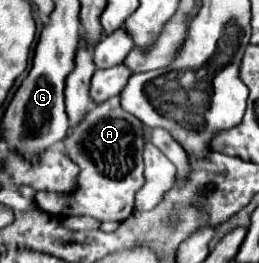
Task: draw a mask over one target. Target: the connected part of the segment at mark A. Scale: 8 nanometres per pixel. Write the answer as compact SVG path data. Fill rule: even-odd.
M111 97L99 103L87 113L83 123L73 127L73 133L65 139L67 155L79 163L81 173L73 193L43 193L39 191L35 201L39 209L49 215L91 215L99 221L125 221L133 213L135 193L143 185L143 123L131 113L123 111L119 97Z

